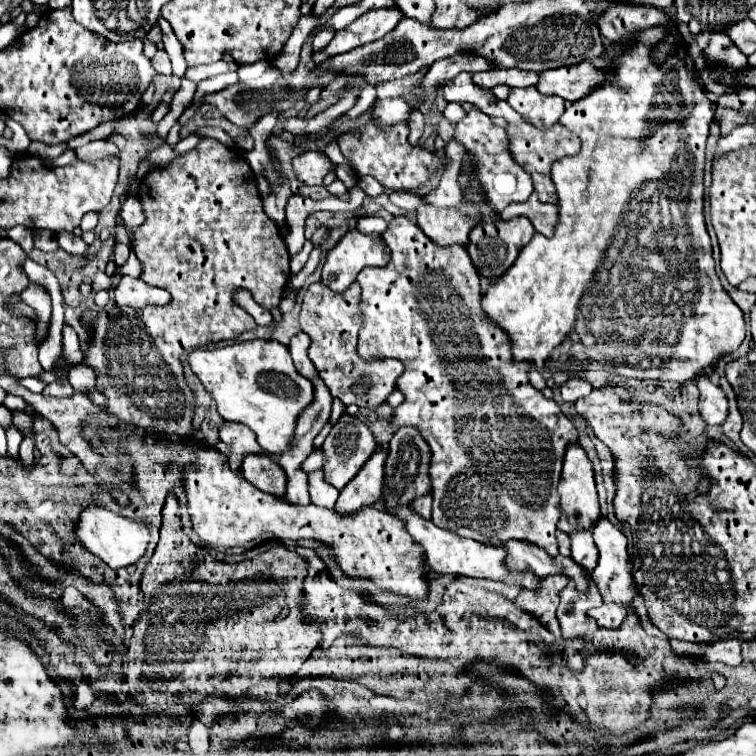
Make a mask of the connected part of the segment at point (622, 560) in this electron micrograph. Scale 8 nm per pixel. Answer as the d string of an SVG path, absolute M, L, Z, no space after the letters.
M601 517L595 525L593 525L593 539L595 545L599 549L599 563L595 567L595 571L591 573L591 577L595 579L599 593L603 597L603 603L619 603L623 607L627 607L629 613L635 613L633 601L637 597L637 589L631 577L631 561L629 561L629 553L627 553L627 537L623 535L621 529L617 529L613 523L609 523L607 517Z

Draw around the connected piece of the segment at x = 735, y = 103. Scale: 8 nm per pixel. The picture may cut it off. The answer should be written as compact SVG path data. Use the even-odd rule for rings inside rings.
M735 92L725 93L721 95L717 104L721 107L729 107L736 110L739 110L742 106L737 93Z

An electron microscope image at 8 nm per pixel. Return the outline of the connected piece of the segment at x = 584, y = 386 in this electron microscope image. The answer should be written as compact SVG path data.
M571 377L561 385L561 397L563 401L577 401L579 397L585 397L593 391L591 383L583 377Z

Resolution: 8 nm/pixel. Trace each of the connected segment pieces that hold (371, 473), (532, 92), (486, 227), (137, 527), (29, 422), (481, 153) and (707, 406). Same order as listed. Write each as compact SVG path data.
M377 449L371 459L363 465L363 469L349 481L349 485L341 491L335 511L339 515L359 513L363 507L371 507L381 497L383 487L383 465L387 459L385 449Z
M535 87L511 89L507 103L511 103L511 107L521 117L525 117L527 123L531 123L539 129L551 129L559 121L559 117L563 115L563 109L565 109L565 101L561 97L543 95Z
M515 217L511 221L481 221L471 231L471 245L467 247L467 253L469 253L475 269L483 277L497 279L513 265L513 261L519 255L519 249L523 249L523 245L527 245L533 235L535 235L535 227L525 217Z
M89 505L87 509L81 511L79 521L75 523L75 535L77 541L95 557L99 557L105 565L109 565L111 569L121 569L127 565L137 563L143 553L147 551L151 533L149 533L151 525L149 521L139 521L139 519L131 519L119 513L113 513L109 509L97 507L97 505Z
M11 411L11 415L13 415L13 425L23 435L31 435L33 433L33 419L29 417L29 413L25 413L25 411Z
M462 103L464 110L466 111L466 117L463 117L463 121L457 123L457 129L453 133L453 139L459 141L465 151L469 153L471 157L471 163L473 163L473 171L469 173L463 173L457 177L457 183L463 191L469 191L469 183L471 179L477 179L479 181L479 187L485 197L485 201L497 211L501 213L509 203L523 203L527 201L527 197L533 193L533 183L531 183L531 177L511 159L511 153L509 153L509 141L507 141L507 135L505 130L499 131L488 115L479 111L474 106L469 106L469 103Z
M707 375L699 377L697 387L701 391L699 413L701 413L703 421L707 425L723 425L723 421L727 419L728 414L728 401L723 389L713 385Z

